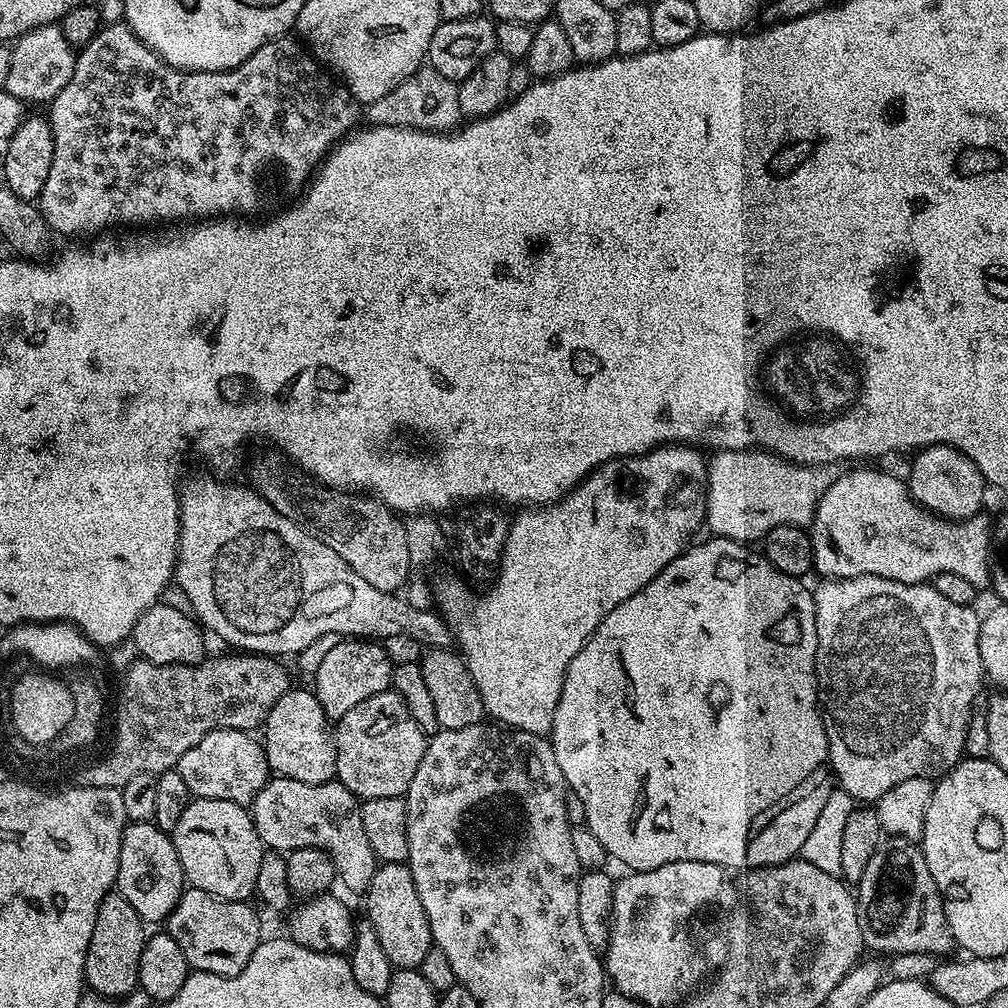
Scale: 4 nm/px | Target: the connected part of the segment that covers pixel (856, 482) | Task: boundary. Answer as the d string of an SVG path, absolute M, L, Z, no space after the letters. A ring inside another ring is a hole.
M856 466L853 472L848 472L845 476L837 475L831 486L822 494L822 498L816 503L816 513L812 516L810 525L810 535L812 537L812 567L819 575L824 578L835 578L845 580L855 576L877 576L878 578L890 578L894 582L903 584L922 584L931 581L932 577L939 572L949 572L958 574L961 578L966 578L977 590L984 590L989 587L992 578L992 562L994 559L994 528L986 518L987 515L981 514L972 516L968 520L944 520L941 516L936 516L932 512L919 504L916 499L908 492L908 485L903 479L891 476L888 472L879 472L876 466Z

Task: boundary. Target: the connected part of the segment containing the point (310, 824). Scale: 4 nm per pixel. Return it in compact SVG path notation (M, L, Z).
M273 775L268 784L253 798L252 821L265 849L287 854L295 848L322 850L336 867L339 883L352 892L367 893L378 861L374 846L366 838L358 797L345 784L333 778L324 784L294 782L294 778Z

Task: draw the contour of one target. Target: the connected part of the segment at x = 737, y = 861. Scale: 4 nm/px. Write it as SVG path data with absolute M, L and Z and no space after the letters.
M712 536L707 539L702 541L701 544L693 543L685 548L678 558L674 558L674 562L670 562L653 580L646 586L642 586L642 590L638 590L638 594L626 598L626 602L614 606L614 610L610 610L610 614L606 614L606 618L602 618L602 622L594 630L592 637L584 643L582 650L578 650L578 654L574 654L570 666L565 670L562 694L558 698L558 706L554 710L554 722L552 723L550 739L554 750L554 758L564 775L565 785L571 792L578 794L578 798L582 798L582 803L586 806L586 818L588 819L586 827L594 834L594 838L598 838L598 842L602 842L602 846L606 846L608 855L613 861L617 860L618 863L625 864L625 869L633 872L654 870L658 866L666 866L670 862L710 862L725 870L731 870L731 868L751 870L753 868L769 868L771 864L785 864L786 861L799 857L802 842L806 842L810 830L814 830L814 822L818 822L818 814L822 811L822 805L826 803L826 798L830 798L834 787L834 773L832 765L828 762L828 739L824 729L824 718L818 707L818 689L816 686L816 598L813 589L811 587L807 588L803 579L782 574L782 570L775 568L763 554L757 549L755 552L752 549L755 547L749 546L747 543L731 540L725 536Z

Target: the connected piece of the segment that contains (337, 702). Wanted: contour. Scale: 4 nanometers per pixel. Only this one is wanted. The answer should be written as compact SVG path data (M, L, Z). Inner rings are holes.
M344 638L327 654L314 673L314 691L329 721L341 720L349 710L358 706L358 702L366 702L366 698L374 694L389 691L392 688L393 667L383 643L368 638Z

